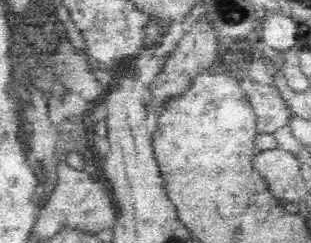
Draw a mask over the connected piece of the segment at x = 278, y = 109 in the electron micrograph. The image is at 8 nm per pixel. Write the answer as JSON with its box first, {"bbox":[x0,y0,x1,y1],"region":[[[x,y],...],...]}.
{"bbox":[247,80,290,134],"region":[[[252,80],[252,86],[247,91],[247,98],[257,113],[259,133],[273,134],[278,127],[288,123],[290,112],[284,106],[284,100],[278,96],[273,85],[262,85]]]}

